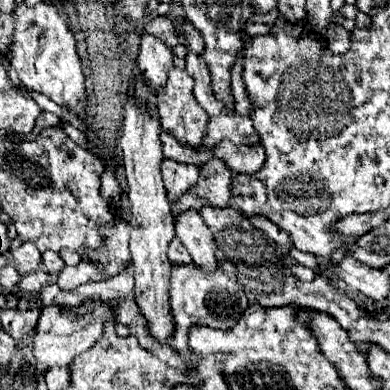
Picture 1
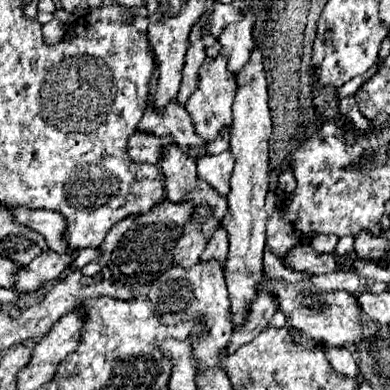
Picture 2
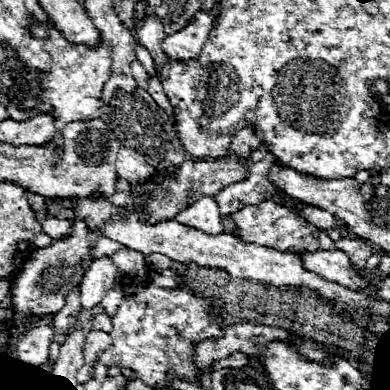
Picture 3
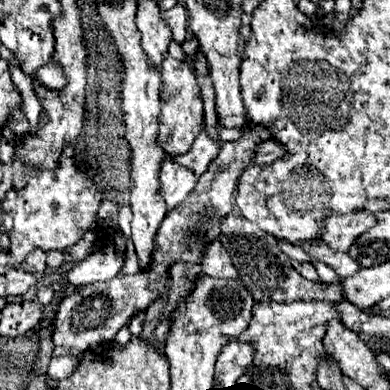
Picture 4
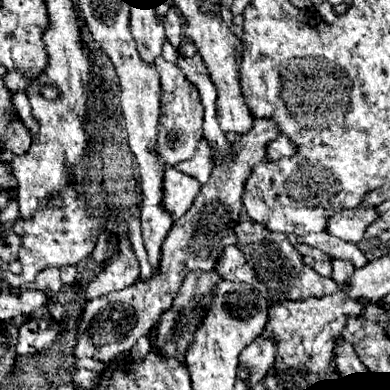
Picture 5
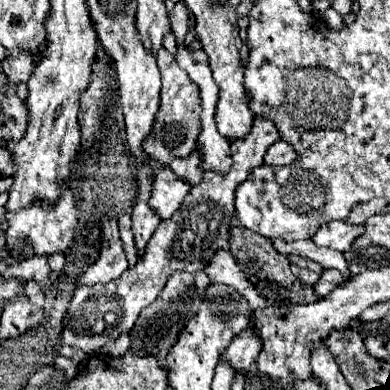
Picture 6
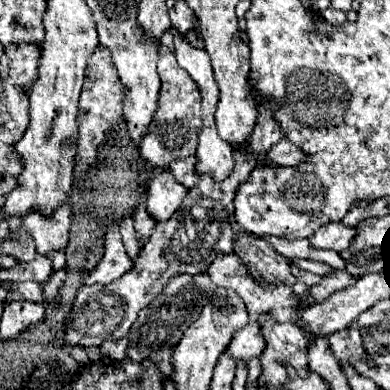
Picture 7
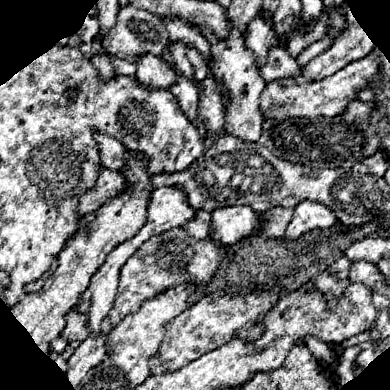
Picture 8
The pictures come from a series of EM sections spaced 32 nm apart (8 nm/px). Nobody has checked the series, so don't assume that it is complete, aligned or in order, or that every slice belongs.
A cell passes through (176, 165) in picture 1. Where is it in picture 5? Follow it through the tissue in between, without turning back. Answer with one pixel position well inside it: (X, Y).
(180, 189)

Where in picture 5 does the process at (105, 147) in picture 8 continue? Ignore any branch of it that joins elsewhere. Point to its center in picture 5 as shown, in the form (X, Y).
(281, 148)

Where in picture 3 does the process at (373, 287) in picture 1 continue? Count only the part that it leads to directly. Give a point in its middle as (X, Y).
(150, 32)

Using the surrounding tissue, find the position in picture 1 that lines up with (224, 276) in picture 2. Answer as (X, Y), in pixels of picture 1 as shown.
(173, 286)

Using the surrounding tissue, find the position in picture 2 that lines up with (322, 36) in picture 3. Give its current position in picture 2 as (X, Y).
(16, 97)

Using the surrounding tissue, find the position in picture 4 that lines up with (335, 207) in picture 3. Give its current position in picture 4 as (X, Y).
(212, 51)

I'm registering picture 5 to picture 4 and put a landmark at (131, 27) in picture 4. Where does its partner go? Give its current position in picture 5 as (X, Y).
(125, 37)

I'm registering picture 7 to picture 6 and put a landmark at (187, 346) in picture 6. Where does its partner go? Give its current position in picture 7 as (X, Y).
(187, 346)

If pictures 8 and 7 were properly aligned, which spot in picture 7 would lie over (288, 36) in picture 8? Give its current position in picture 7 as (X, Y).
(268, 363)

